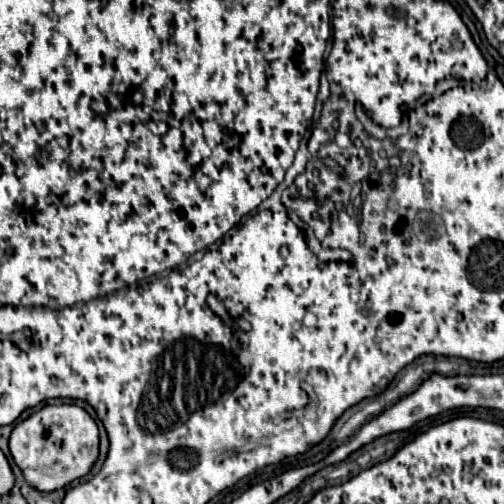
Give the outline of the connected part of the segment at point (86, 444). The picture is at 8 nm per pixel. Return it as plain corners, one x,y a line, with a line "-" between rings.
47,404
13,428
9,450
31,488
53,492
91,470
99,454
99,430
95,420
75,404

